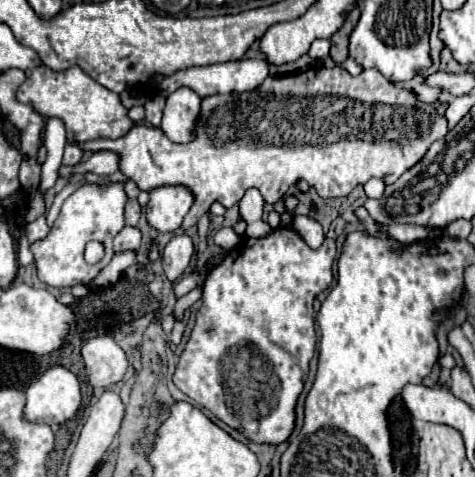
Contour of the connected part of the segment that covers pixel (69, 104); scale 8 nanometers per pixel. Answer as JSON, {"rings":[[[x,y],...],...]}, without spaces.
{"rings":[[[43,65],[35,67],[31,75],[25,79],[25,83],[19,87],[17,101],[33,105],[33,109],[47,119],[57,117],[65,123],[67,138],[62,159],[65,165],[77,165],[81,161],[81,158],[76,158],[76,152],[68,152],[68,143],[85,143],[97,137],[117,139],[121,135],[127,135],[133,127],[133,121],[127,117],[127,109],[121,105],[119,95],[99,85],[79,67],[71,67],[59,73],[49,71]]]}

